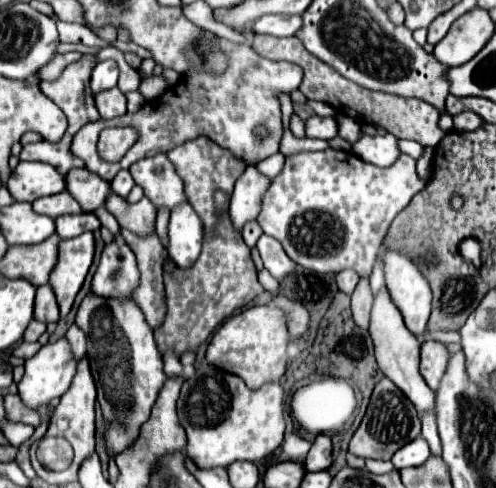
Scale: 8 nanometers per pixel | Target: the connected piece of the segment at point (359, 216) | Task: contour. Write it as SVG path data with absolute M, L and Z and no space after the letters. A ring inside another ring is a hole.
M320 150L320 152L300 152L288 156L284 170L272 180L268 194L262 200L262 210L258 222L262 230L276 238L286 254L300 266L312 272L332 272L338 274L346 268L358 272L360 278L368 278L378 262L378 250L382 238L392 224L394 216L406 208L406 204L426 186L426 182L416 174L416 160L408 154L400 154L392 166L380 168L364 162L354 152L344 150Z

